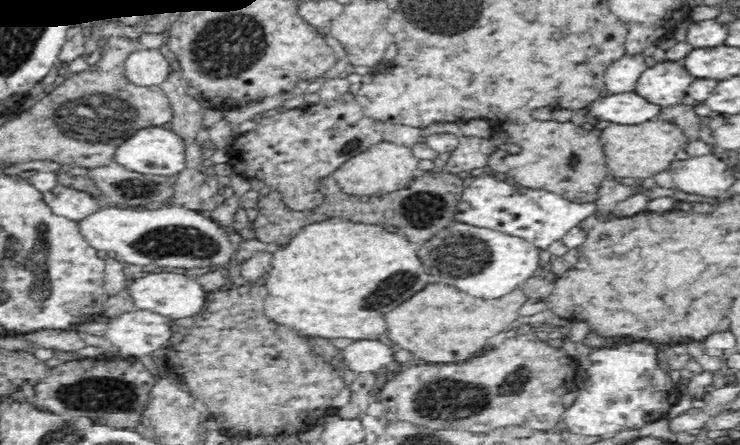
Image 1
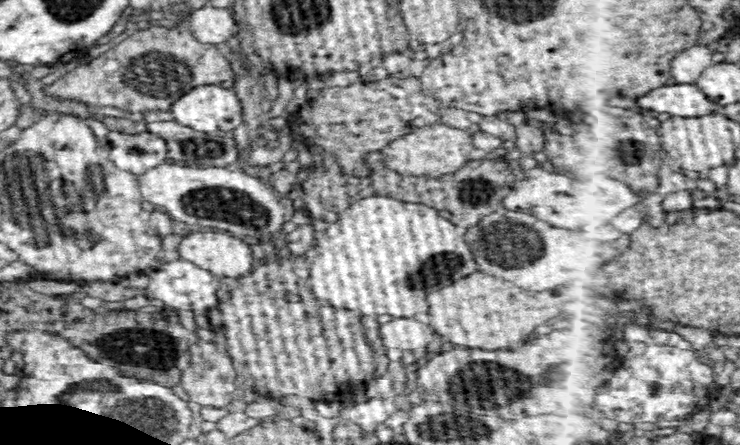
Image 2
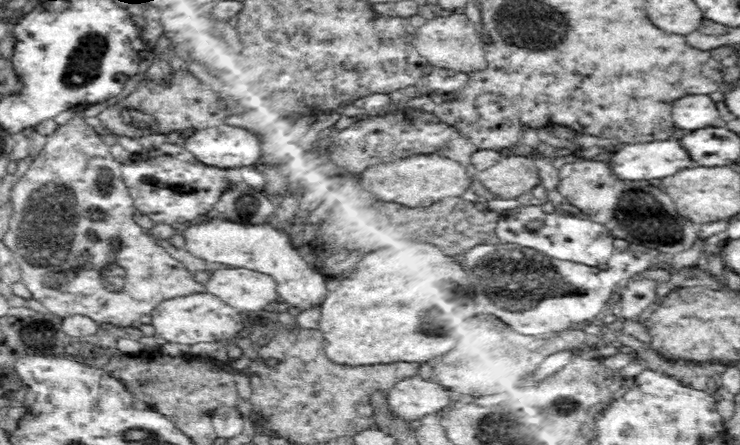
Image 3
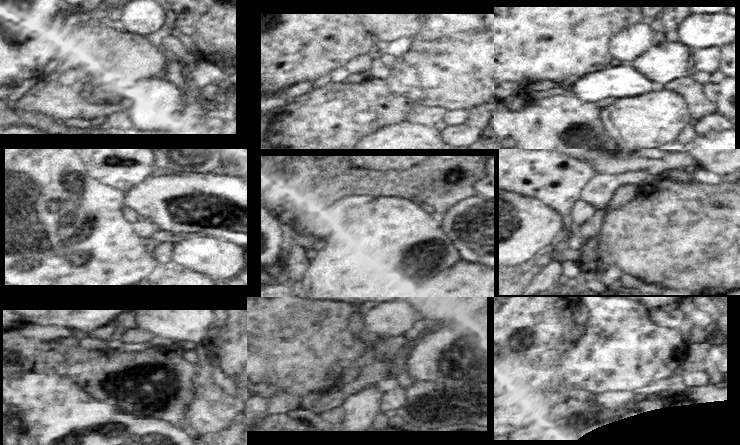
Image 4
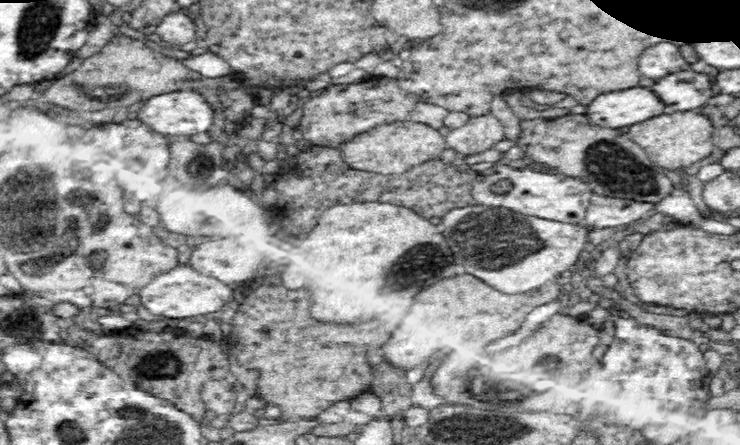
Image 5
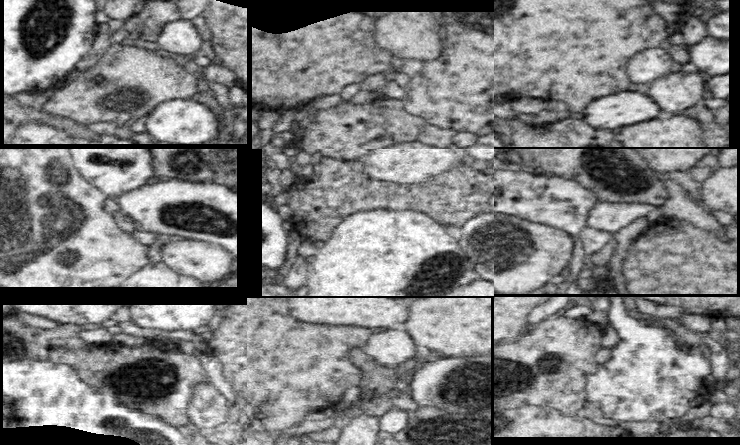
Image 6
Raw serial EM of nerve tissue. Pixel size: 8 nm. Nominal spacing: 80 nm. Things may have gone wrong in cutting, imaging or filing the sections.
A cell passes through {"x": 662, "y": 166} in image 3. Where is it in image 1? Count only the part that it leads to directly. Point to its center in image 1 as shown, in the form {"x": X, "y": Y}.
{"x": 630, "y": 110}

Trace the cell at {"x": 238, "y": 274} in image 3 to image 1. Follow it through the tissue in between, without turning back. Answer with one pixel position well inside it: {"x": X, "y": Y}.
{"x": 175, "y": 296}

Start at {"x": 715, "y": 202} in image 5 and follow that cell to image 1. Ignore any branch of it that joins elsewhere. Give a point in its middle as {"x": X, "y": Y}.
{"x": 707, "y": 176}

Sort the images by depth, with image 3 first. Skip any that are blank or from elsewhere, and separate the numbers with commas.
3, 5, 6, 4, 2, 1

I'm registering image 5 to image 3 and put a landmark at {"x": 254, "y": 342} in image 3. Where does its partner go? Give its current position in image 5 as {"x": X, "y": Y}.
{"x": 242, "y": 313}

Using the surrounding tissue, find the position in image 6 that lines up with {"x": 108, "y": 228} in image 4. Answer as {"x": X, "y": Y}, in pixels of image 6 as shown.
{"x": 94, "y": 229}

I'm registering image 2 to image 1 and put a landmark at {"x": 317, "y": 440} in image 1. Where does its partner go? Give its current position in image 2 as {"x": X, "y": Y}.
{"x": 347, "y": 413}

